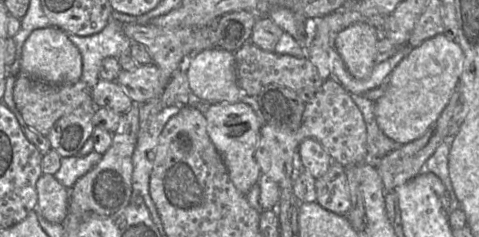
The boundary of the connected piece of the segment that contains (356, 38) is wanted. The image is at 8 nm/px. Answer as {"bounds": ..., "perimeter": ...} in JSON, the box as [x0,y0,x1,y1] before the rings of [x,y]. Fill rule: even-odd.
{"bounds":[334,23,380,79],"perimeter":[[[355,23],[336,34],[334,48],[356,79],[367,79],[376,63],[376,47],[380,34],[366,23]]]}

